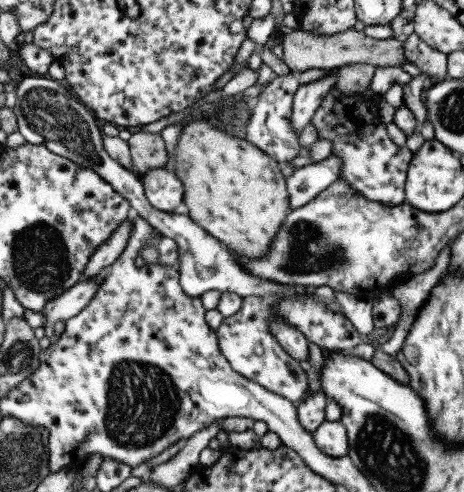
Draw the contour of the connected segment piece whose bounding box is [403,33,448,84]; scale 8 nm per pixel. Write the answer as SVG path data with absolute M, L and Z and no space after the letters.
M416 33L403 44L406 63L415 64L428 81L431 79L436 84L448 79L447 54L428 46Z

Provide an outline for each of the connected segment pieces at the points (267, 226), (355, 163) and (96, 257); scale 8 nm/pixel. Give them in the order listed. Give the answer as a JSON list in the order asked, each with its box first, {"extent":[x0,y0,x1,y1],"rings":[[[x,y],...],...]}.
[{"extent":[174,118,290,257],"rings":[[[196,118],[183,125],[182,133],[178,137],[178,151],[176,152],[174,162],[176,162],[176,168],[174,168],[176,176],[178,176],[184,188],[183,202],[186,204],[186,208],[188,208],[187,215],[193,222],[196,222],[196,224],[204,231],[208,232],[208,234],[214,236],[214,238],[226,243],[226,245],[228,245],[228,250],[230,250],[231,253],[242,255],[242,257],[262,257],[262,255],[272,247],[276,232],[278,232],[279,227],[282,225],[284,218],[288,215],[290,210],[286,177],[282,175],[280,164],[278,164],[278,161],[276,161],[275,158],[272,158],[268,153],[256,147],[254,143],[248,141],[247,137],[238,137],[238,135],[234,135],[234,133],[224,131],[220,125],[204,121],[202,118]]]},{"extent":[312,86,413,206],"rings":[[[332,86],[315,110],[312,126],[316,128],[319,140],[332,142],[331,154],[336,154],[342,162],[339,180],[348,182],[368,200],[388,206],[398,206],[405,202],[405,180],[412,160],[413,151],[408,147],[398,147],[386,133],[386,123],[378,116],[378,104],[382,96],[369,87],[358,96],[348,96]]]},{"extent":[82,217,133,280],"rings":[[[129,217],[113,232],[112,236],[106,242],[102,242],[90,257],[90,261],[88,261],[86,267],[84,267],[82,280],[99,279],[100,274],[103,274],[111,264],[114,264],[118,260],[118,257],[124,252],[126,245],[128,245],[128,239],[132,235],[132,226],[133,223]]]}]

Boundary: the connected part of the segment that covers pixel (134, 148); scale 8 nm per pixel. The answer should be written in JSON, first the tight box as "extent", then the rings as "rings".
{"extent":[127,131,169,176],"rings":[[[139,131],[127,141],[136,172],[143,176],[148,170],[163,168],[169,159],[160,133]]]}

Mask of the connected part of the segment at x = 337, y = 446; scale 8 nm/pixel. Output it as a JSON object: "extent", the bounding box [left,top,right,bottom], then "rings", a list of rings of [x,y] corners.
{"extent":[312,421,350,459],"rings":[[[327,421],[312,433],[312,437],[317,448],[327,456],[336,459],[346,457],[349,454],[350,445],[347,431],[342,422]]]}

